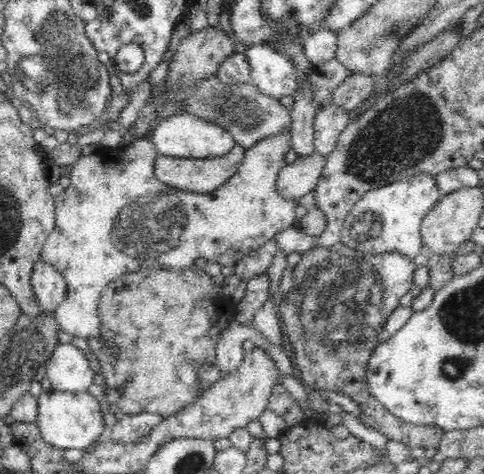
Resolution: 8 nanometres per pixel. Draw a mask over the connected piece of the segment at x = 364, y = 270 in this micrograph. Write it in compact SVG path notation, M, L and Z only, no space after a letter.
M337 243L331 247L317 247L302 254L300 262L292 268L294 286L284 294L278 305L279 316L283 317L284 341L287 344L295 372L303 385L311 391L338 392L348 396L362 410L362 423L387 436L388 440L401 441L409 448L438 448L444 435L441 428L434 426L417 426L405 423L393 416L373 395L369 394L365 372L368 359L379 345L377 336L391 312L400 305L402 297L412 286L416 272L414 260L397 252L381 255L369 255L356 249Z

